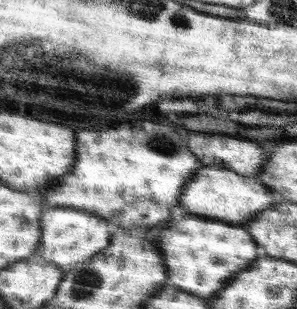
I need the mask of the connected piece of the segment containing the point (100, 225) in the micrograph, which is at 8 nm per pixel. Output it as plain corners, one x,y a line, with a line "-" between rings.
75,207
45,209
42,215
42,241
34,254
41,255
67,272
71,266
88,262
111,243
114,226
91,211

